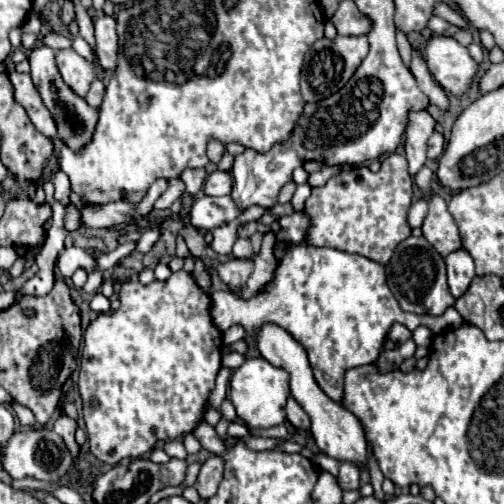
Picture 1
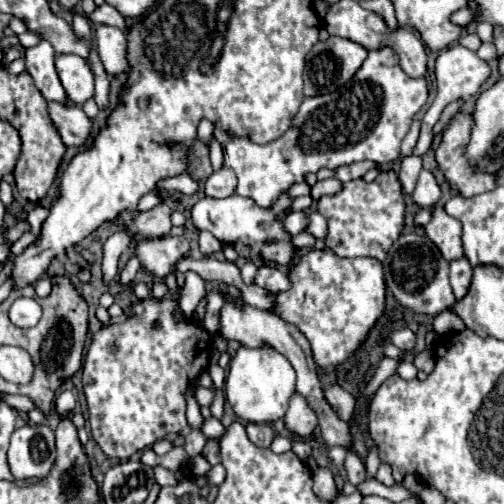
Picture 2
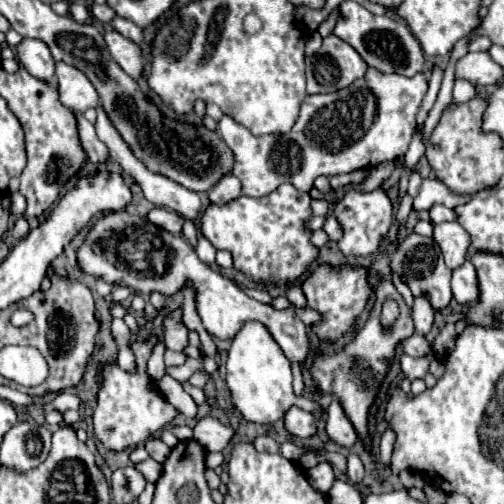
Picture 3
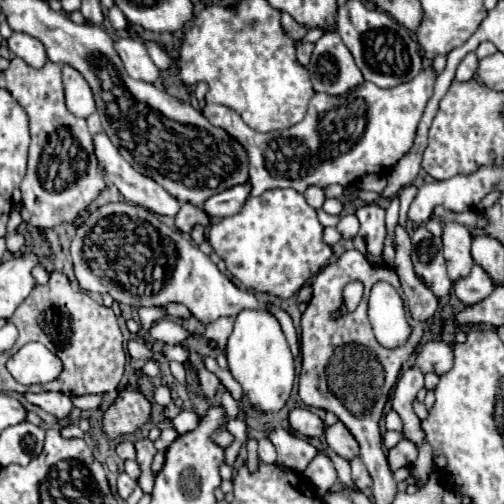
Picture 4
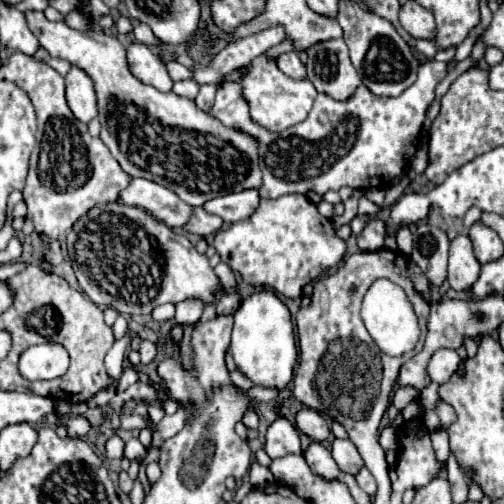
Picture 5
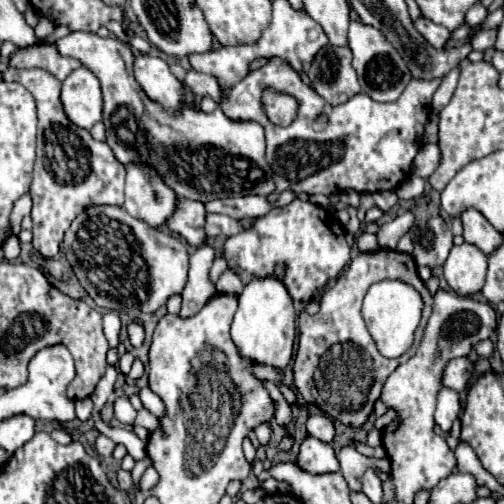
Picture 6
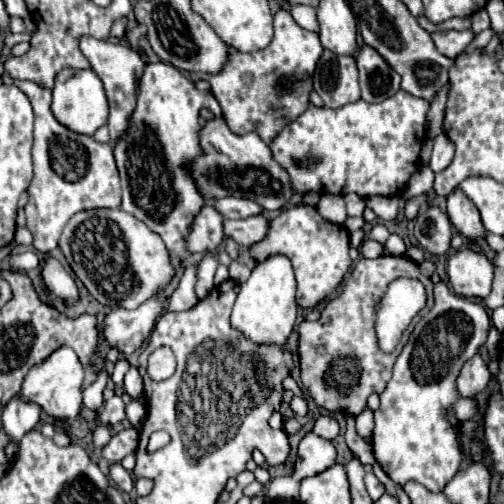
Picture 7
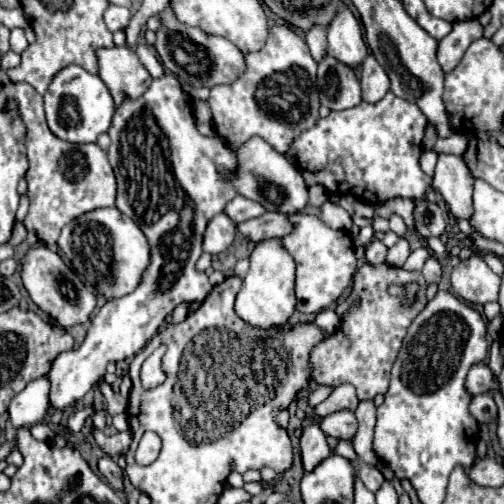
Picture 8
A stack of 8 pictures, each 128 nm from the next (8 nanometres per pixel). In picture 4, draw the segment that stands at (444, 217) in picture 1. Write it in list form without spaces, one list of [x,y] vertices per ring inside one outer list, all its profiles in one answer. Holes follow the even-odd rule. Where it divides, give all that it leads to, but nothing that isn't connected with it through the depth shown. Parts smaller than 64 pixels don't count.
[[[446,222],[442,240],[444,240],[444,258],[448,264],[450,280],[456,282],[468,276],[474,266],[474,260],[470,256],[470,244],[472,244],[470,230],[462,224]]]

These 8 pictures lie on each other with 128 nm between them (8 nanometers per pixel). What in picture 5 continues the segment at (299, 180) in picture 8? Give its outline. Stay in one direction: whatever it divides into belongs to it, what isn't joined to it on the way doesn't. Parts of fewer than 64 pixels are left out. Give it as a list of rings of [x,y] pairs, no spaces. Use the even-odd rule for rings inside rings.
[[[32,12],[28,16],[28,24],[40,42],[48,44],[48,52],[56,58],[68,60],[70,64],[82,68],[92,80],[98,96],[98,120],[102,124],[100,138],[108,146],[110,154],[118,160],[122,170],[132,178],[146,178],[160,186],[176,192],[186,204],[202,206],[204,202],[226,196],[232,192],[242,192],[248,188],[262,186],[262,172],[258,166],[258,142],[250,134],[242,130],[234,130],[224,126],[214,116],[202,112],[194,100],[176,96],[174,92],[162,94],[152,86],[142,84],[134,78],[126,64],[126,48],[118,42],[118,38],[110,38],[108,34],[94,30],[72,30],[64,22],[48,22],[44,14]]]

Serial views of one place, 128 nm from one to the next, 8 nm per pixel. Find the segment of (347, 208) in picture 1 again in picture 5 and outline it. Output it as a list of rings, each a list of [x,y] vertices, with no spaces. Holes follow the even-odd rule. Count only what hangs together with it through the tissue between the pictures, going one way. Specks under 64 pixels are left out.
[[[370,220],[368,228],[358,236],[360,250],[376,252],[384,248],[384,222],[382,220]]]

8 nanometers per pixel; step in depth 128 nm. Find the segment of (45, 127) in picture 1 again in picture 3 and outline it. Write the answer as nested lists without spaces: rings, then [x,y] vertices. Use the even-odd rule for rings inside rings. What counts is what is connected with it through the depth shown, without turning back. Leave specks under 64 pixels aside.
[[[76,114],[78,116],[78,132],[80,132],[80,140],[82,140],[82,146],[90,158],[90,162],[96,162],[96,164],[106,164],[110,160],[110,154],[108,154],[108,148],[102,140],[98,140],[96,132],[94,132],[94,126],[82,116],[82,114]]]

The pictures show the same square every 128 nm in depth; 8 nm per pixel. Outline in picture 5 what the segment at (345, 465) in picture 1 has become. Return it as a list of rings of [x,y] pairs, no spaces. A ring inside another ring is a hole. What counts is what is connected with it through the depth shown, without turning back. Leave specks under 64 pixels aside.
[[[362,468],[362,470],[356,474],[356,482],[358,482],[358,486],[360,486],[368,496],[374,496],[374,494],[376,494],[376,480],[374,480],[374,476],[368,472],[368,468]]]

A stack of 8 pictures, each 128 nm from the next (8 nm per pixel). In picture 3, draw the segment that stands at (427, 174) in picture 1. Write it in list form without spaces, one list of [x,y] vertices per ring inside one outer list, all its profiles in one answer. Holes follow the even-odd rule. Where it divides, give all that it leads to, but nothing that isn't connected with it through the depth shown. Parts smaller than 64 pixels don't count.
[[[426,178],[426,180],[422,180],[422,188],[420,188],[418,196],[414,198],[414,210],[426,212],[434,204],[444,204],[448,208],[456,208],[470,200],[472,200],[472,194],[456,194],[444,182],[440,182],[436,178]]]

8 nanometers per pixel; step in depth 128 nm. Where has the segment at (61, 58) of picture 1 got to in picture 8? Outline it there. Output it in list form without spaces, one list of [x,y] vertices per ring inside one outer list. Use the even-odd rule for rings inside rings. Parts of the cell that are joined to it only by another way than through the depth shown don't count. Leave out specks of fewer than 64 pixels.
[[[76,64],[60,70],[54,76],[48,92],[44,94],[44,108],[46,108],[46,122],[52,134],[72,144],[96,142],[100,134],[108,132],[110,120],[116,110],[114,100],[106,84],[100,80],[100,76],[86,72]]]

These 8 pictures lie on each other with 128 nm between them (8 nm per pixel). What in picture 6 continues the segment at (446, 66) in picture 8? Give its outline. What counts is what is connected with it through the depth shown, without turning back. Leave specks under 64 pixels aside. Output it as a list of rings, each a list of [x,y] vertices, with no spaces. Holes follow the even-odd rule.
[[[420,18],[420,20],[414,20],[414,26],[416,30],[434,46],[434,48],[444,48],[444,44],[450,40],[450,30],[444,28],[444,26],[438,26],[438,24],[432,24],[428,18]]]

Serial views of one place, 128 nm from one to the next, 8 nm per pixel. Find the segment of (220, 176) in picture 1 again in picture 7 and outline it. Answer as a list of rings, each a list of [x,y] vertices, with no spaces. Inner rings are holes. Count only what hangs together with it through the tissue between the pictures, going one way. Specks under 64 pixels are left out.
[[[226,196],[214,202],[214,208],[228,220],[240,220],[240,218],[250,218],[262,212],[262,208],[248,198],[234,198],[234,196]]]

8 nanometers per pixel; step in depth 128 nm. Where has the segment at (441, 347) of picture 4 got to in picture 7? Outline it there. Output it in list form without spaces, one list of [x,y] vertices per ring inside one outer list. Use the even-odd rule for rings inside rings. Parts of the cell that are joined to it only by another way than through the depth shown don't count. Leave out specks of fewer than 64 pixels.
[[[476,354],[472,360],[468,360],[458,376],[458,390],[460,396],[476,396],[478,392],[482,392],[490,382],[490,372],[486,368],[486,362],[482,360],[480,354]]]

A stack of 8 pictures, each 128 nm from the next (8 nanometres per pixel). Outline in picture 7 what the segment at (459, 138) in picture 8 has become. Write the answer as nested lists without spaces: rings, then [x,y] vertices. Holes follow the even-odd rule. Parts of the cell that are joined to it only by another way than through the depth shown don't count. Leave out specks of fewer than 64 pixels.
[[[440,134],[434,138],[434,150],[432,150],[432,158],[430,158],[430,168],[434,172],[442,172],[454,156],[454,144],[452,140],[448,140],[446,134]]]

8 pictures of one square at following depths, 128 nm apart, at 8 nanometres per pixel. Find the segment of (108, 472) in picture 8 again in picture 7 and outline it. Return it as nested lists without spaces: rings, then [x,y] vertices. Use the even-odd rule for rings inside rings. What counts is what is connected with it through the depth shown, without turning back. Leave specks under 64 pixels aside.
[[[110,464],[110,478],[124,492],[130,492],[134,488],[134,480],[132,480],[130,472],[126,472],[120,464]]]

